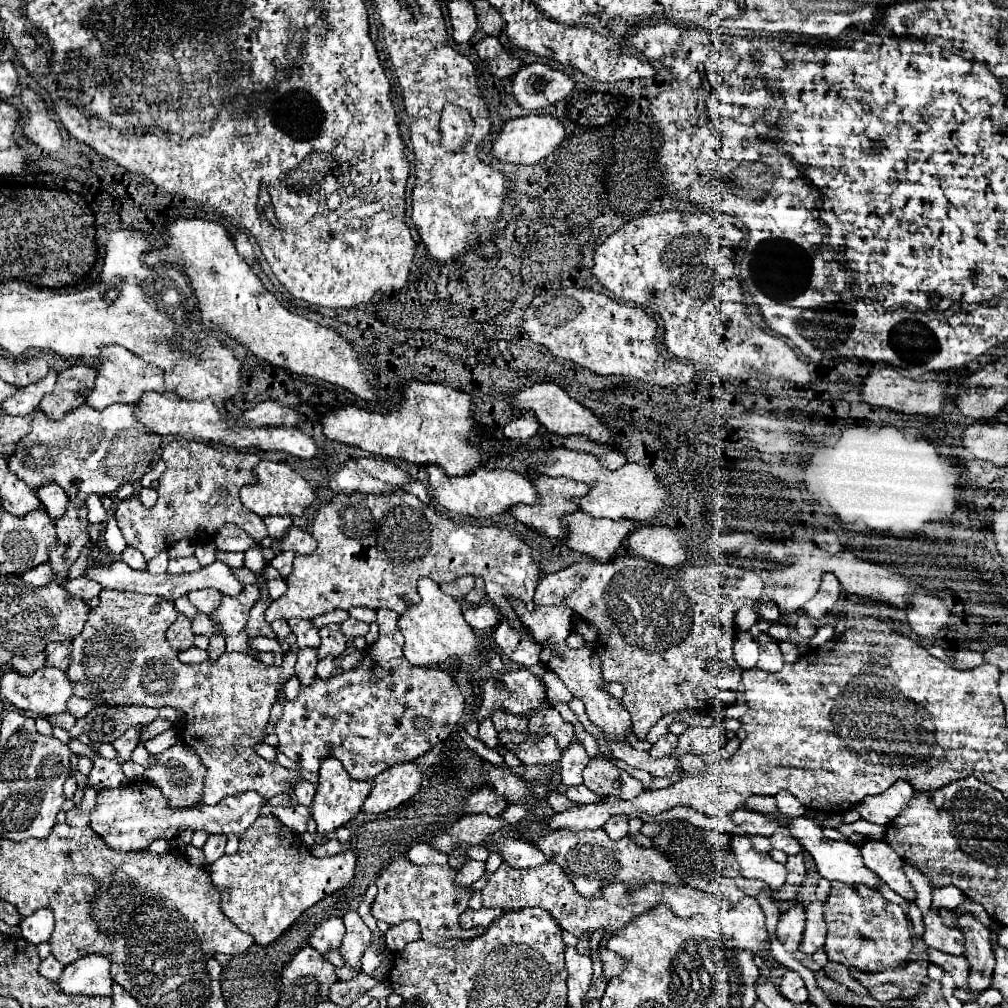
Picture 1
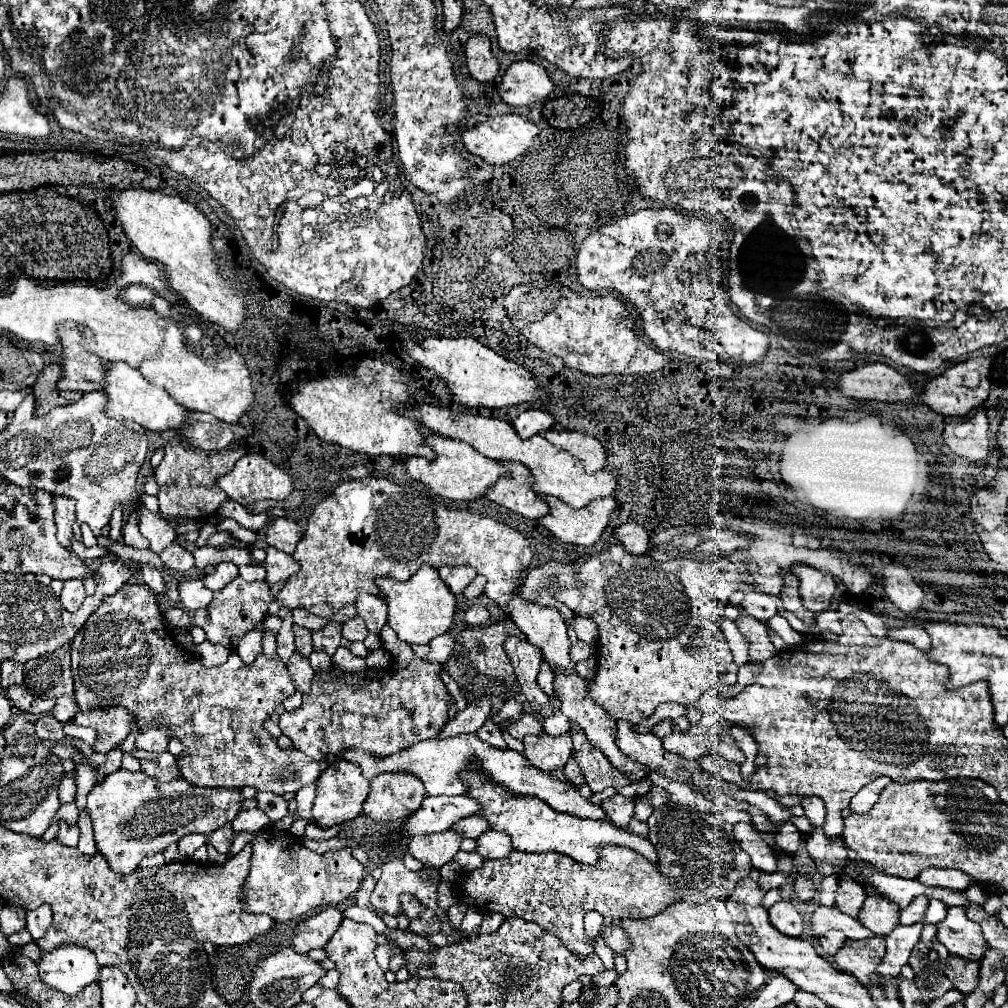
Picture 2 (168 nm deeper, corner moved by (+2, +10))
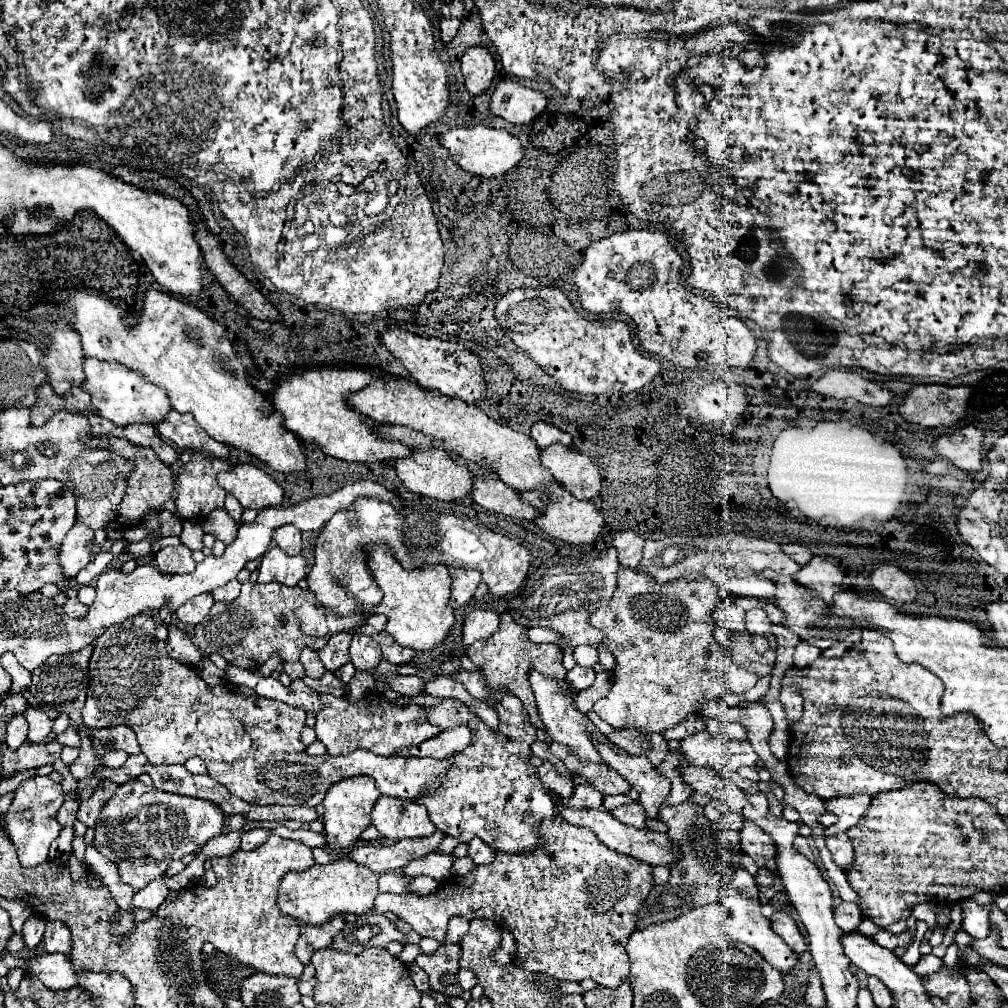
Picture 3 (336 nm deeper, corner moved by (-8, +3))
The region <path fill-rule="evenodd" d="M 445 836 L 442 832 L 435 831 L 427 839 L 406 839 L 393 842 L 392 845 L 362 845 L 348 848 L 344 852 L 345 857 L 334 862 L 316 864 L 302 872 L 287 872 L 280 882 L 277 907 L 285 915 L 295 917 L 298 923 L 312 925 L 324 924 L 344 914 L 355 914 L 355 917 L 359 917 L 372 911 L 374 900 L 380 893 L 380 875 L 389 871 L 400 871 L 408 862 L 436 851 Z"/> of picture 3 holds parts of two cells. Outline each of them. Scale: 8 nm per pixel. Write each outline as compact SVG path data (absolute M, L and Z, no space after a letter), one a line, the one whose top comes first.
M435 831L427 839L406 839L393 842L392 845L362 845L348 848L344 856L358 864L364 864L377 875L383 875L389 871L400 871L408 862L436 851L445 836L442 832Z
M345 857L324 865L316 864L302 872L287 872L280 882L277 907L285 915L295 917L298 923L312 925L324 924L344 914L359 917L373 909L374 900L380 893L378 878L380 875L364 864Z

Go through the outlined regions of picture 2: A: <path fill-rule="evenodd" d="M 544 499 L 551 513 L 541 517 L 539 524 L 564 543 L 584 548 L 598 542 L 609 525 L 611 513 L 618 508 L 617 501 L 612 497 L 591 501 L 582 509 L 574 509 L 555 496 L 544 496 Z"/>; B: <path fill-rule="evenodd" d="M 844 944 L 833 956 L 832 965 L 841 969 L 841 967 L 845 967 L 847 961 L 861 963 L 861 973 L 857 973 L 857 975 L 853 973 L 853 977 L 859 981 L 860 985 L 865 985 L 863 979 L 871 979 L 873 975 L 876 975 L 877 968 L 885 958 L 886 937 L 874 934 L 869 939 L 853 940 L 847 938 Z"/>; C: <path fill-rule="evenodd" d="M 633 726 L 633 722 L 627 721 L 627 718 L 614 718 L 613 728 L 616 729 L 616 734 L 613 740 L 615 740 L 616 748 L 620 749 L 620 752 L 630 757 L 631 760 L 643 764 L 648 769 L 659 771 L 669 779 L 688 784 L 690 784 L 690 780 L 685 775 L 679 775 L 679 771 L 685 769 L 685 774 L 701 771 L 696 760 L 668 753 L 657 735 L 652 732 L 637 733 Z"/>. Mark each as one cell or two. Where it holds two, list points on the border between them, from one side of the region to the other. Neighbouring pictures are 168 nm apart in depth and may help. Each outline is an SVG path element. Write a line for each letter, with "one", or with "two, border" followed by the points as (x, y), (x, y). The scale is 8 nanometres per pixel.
A: one
B: one
C: one

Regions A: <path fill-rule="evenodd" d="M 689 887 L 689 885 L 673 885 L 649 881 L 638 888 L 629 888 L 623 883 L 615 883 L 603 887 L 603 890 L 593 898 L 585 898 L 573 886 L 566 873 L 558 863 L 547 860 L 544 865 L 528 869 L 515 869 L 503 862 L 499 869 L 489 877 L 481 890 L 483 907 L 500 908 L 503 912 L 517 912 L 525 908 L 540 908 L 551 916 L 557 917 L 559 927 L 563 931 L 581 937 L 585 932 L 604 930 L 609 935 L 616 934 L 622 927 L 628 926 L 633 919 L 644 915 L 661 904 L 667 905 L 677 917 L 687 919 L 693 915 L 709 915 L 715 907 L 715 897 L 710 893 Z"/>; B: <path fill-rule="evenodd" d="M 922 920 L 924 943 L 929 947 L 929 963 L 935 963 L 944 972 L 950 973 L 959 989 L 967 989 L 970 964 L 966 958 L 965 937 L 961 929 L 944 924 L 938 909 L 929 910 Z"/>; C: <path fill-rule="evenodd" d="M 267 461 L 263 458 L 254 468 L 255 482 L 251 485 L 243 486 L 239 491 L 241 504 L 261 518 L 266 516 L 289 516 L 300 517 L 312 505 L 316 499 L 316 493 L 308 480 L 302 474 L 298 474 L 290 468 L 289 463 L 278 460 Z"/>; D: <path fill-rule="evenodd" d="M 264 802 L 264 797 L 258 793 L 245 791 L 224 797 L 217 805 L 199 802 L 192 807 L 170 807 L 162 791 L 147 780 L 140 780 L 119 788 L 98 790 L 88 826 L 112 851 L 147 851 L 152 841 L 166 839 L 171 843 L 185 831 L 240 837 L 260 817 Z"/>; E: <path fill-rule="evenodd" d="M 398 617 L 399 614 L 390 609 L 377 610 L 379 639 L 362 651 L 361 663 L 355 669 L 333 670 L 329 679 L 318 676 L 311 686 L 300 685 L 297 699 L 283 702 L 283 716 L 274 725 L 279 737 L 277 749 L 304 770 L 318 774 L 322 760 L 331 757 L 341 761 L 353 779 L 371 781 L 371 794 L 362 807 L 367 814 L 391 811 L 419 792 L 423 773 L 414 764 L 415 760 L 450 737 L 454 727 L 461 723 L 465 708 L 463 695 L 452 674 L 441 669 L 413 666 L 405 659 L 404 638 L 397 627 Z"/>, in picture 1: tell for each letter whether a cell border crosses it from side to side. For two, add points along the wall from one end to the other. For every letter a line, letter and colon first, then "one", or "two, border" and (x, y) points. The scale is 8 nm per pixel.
A: one
B: two, border (929, 948), (936, 948), (948, 954), (965, 956)
C: one
D: one
E: two, border (413, 762), (398, 762), (388, 766), (372, 782)

